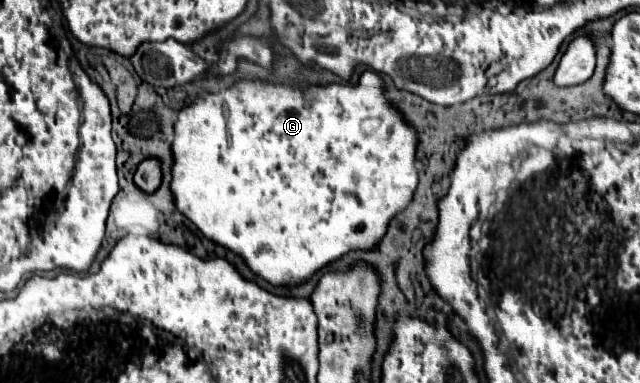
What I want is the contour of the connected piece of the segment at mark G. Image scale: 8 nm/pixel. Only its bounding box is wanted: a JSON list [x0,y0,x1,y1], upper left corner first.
[172,70,418,286]

